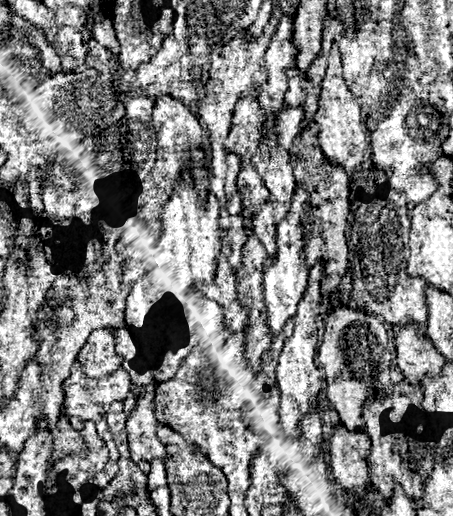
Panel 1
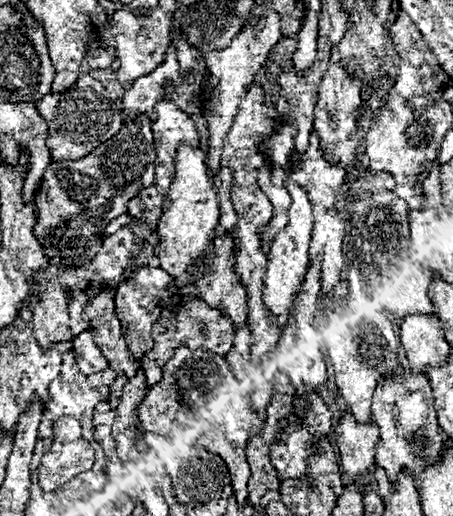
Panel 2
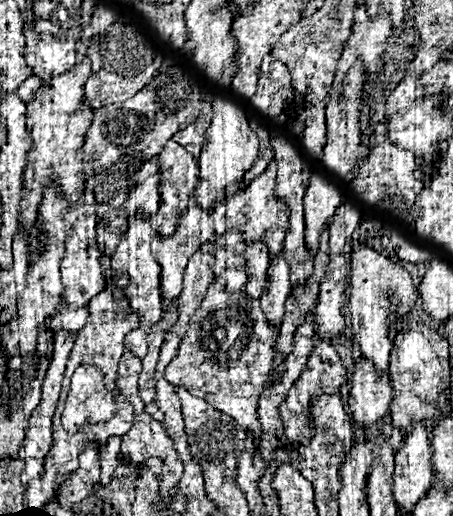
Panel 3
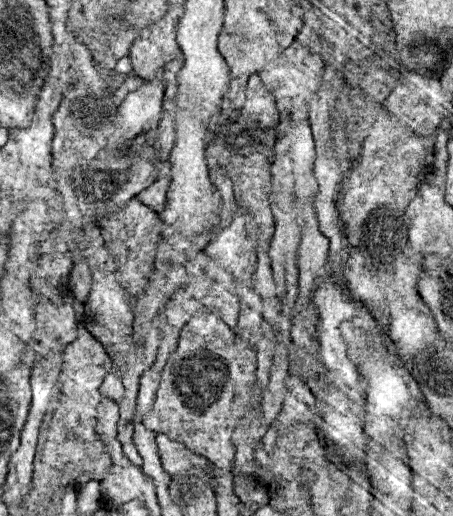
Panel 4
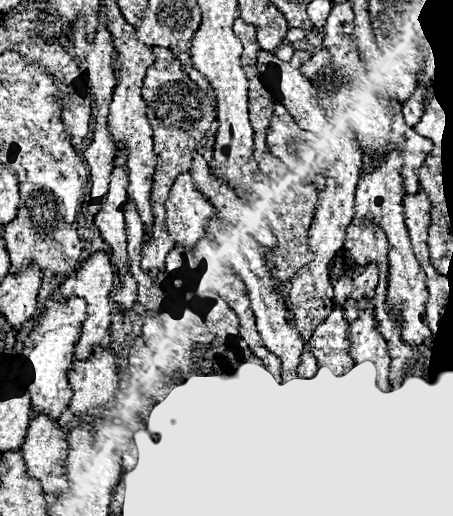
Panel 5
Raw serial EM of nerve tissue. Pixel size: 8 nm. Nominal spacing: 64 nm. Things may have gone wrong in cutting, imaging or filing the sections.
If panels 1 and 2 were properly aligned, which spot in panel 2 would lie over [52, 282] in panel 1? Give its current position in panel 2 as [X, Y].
[42, 282]

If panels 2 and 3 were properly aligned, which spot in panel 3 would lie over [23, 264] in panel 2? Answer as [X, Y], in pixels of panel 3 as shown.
[54, 212]

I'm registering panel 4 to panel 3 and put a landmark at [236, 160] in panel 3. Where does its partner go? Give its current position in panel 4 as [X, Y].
[201, 216]

